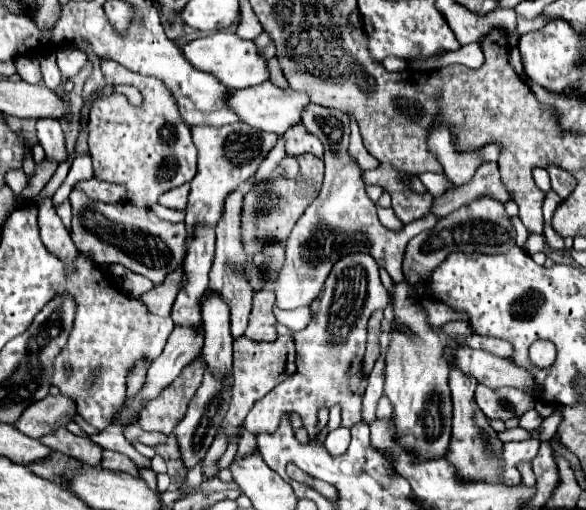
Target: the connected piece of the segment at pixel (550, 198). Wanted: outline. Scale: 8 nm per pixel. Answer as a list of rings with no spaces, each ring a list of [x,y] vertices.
[[[548,190],[548,192],[546,192],[544,204],[542,204],[542,212],[544,212],[544,220],[546,220],[548,224],[552,222],[552,214],[554,214],[554,210],[558,208],[560,202],[562,202],[562,198],[560,198],[554,190]]]

